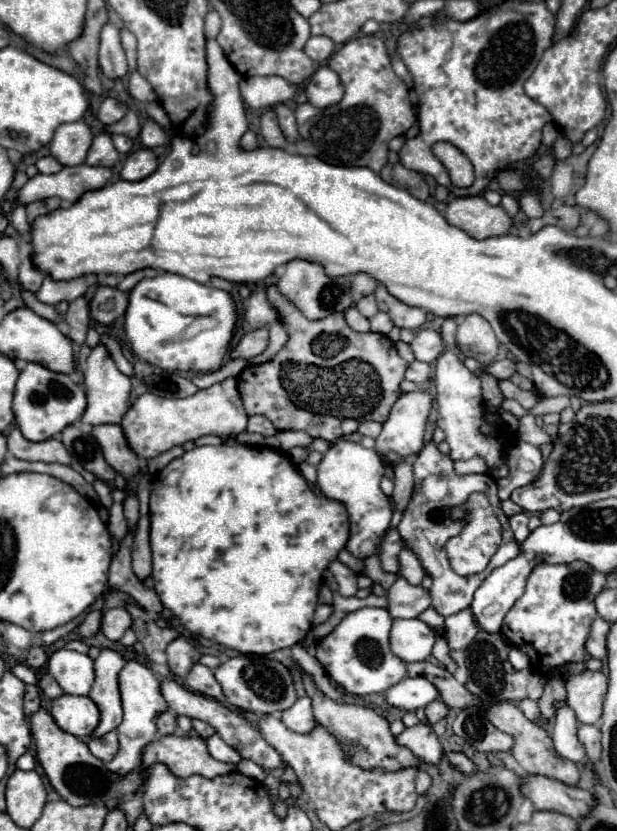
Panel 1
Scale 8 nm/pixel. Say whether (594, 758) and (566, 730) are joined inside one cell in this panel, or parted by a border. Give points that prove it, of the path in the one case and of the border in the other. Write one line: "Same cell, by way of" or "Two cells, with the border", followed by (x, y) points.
Two cells, with the border (579, 724), (577, 736), (580, 740), (580, 743), (582, 743), (582, 745), (584, 746), (586, 762)

